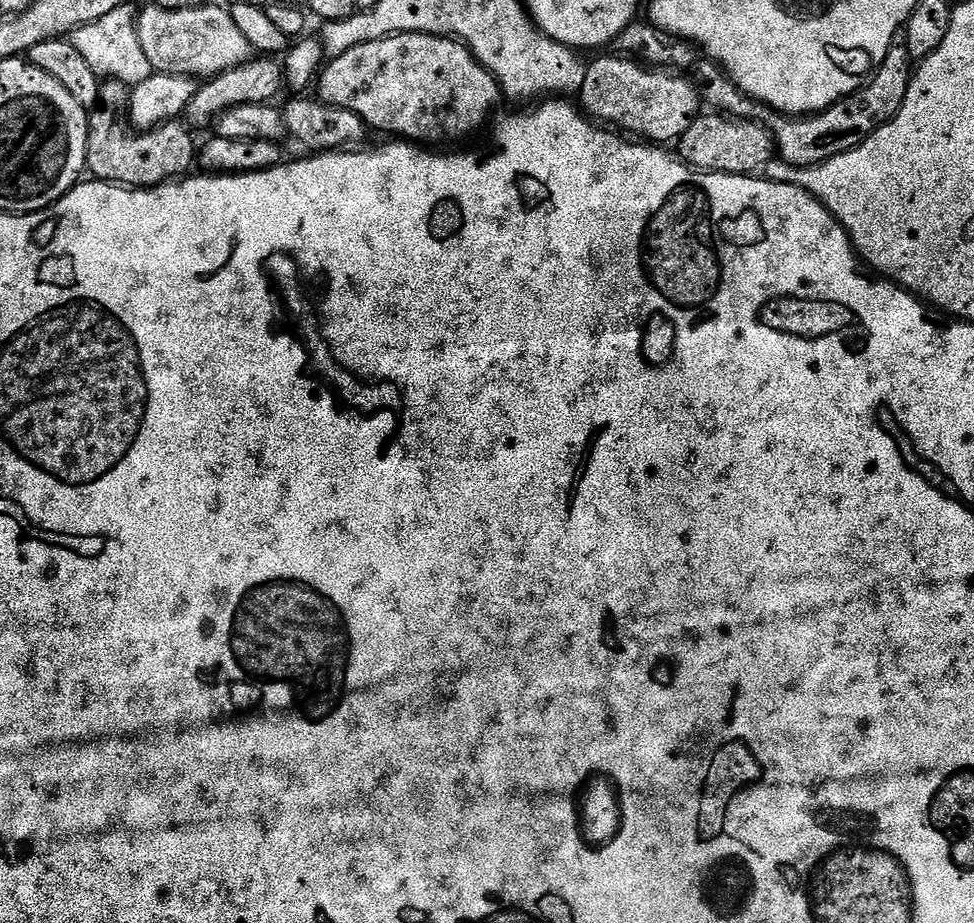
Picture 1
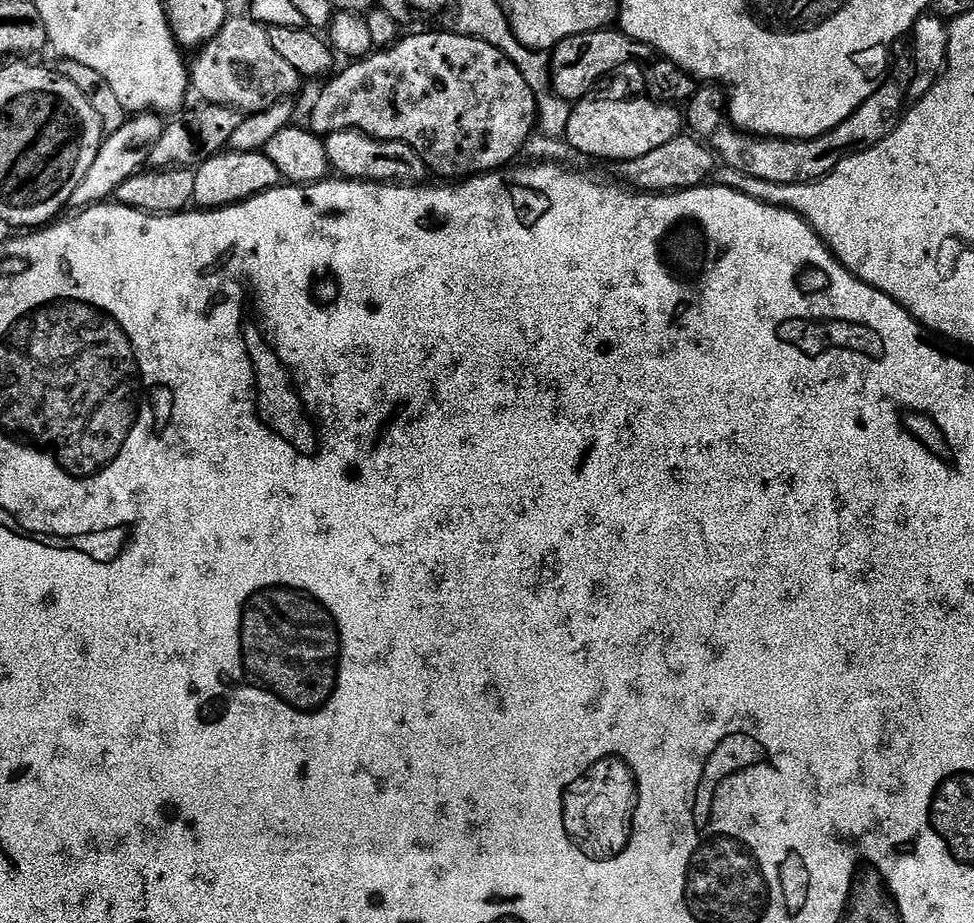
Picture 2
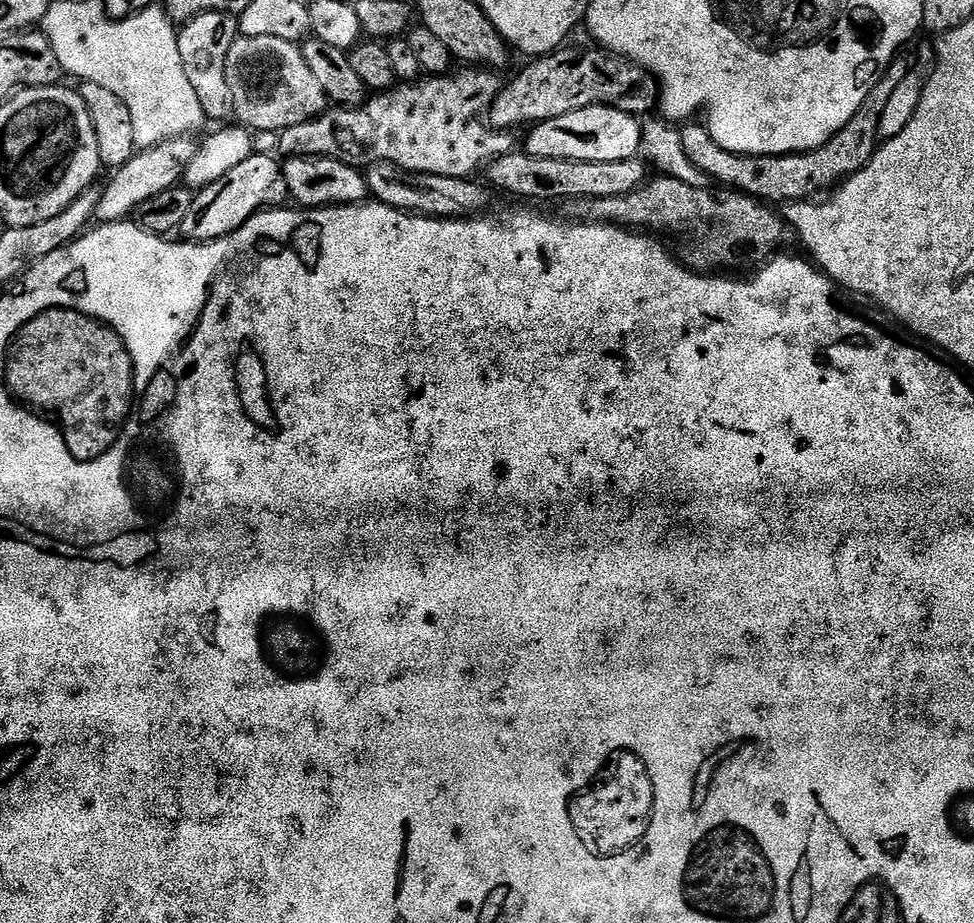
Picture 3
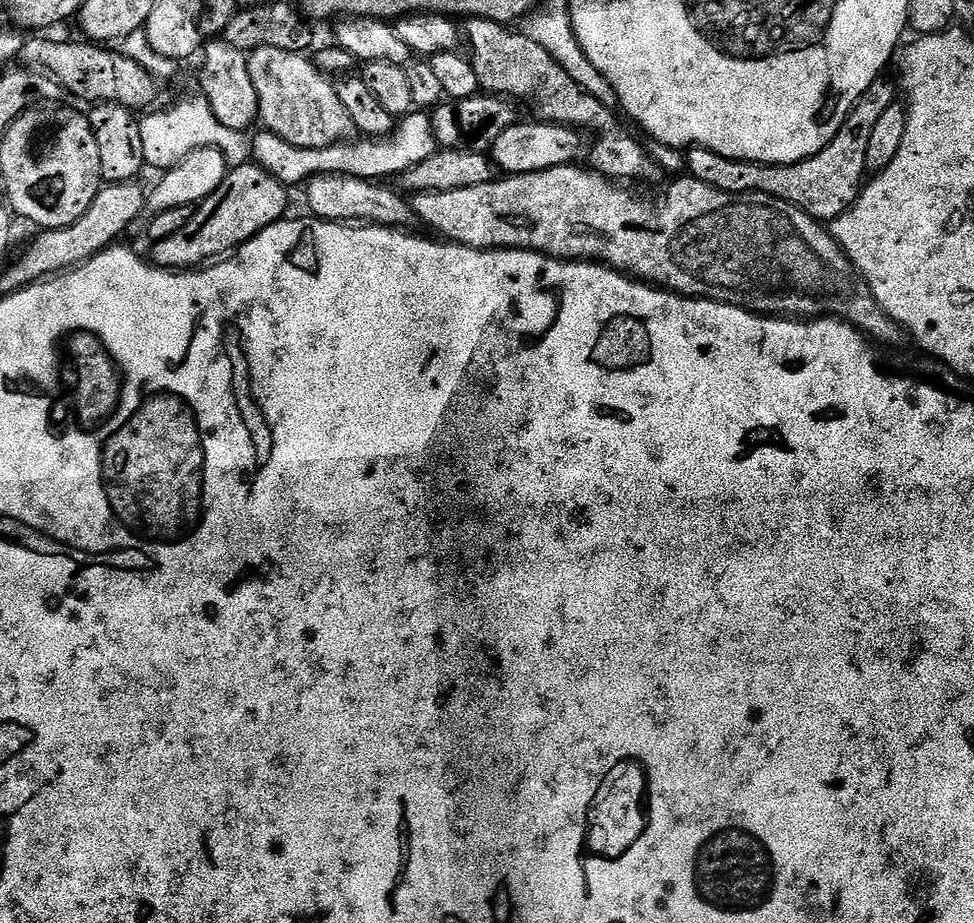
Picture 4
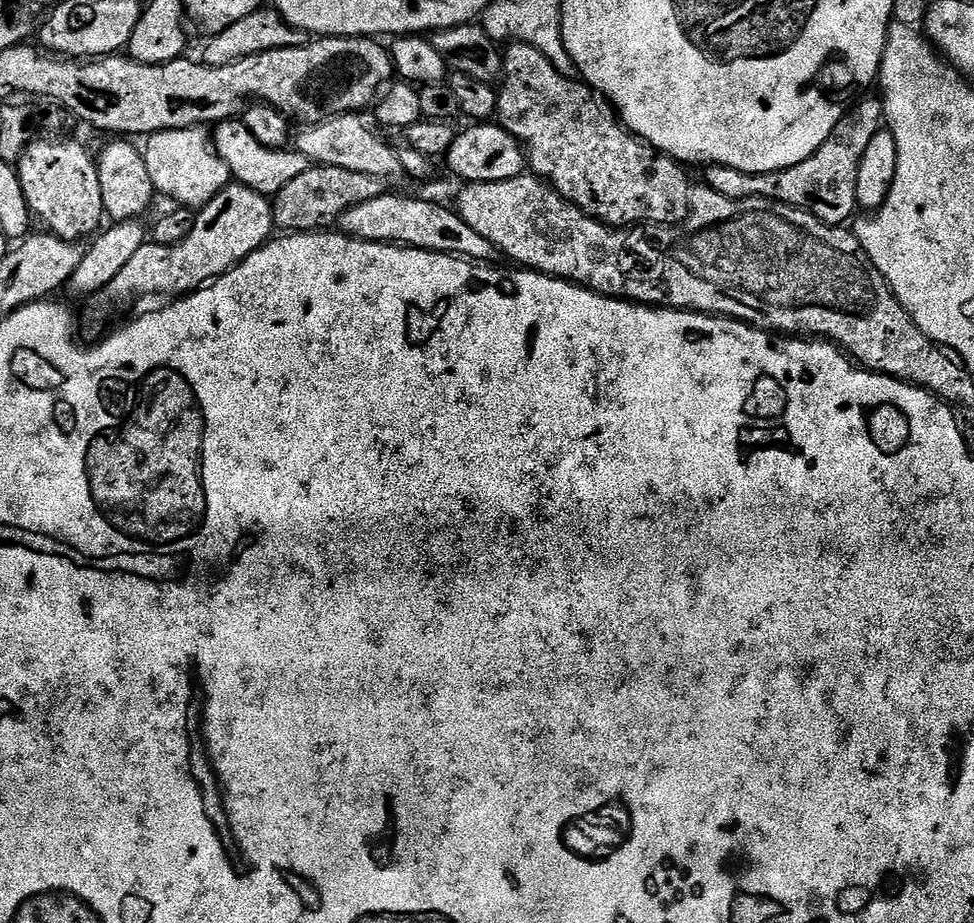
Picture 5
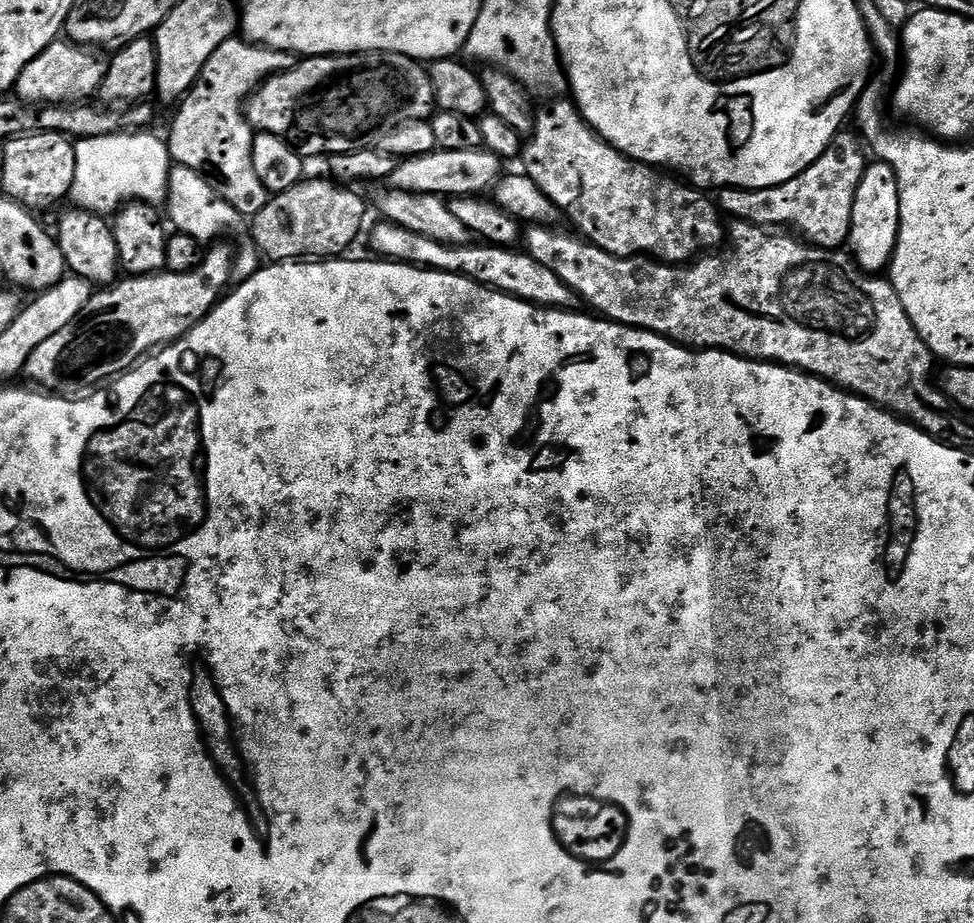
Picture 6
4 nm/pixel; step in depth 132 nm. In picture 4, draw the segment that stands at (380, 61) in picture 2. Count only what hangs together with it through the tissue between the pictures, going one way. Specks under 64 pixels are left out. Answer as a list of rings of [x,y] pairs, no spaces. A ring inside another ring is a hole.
[[[413,110],[397,123],[389,136],[383,138],[345,138],[324,148],[303,148],[286,142],[281,136],[264,134],[251,137],[252,157],[278,182],[285,186],[303,185],[315,176],[353,176],[359,180],[383,181],[383,176],[397,177],[410,166],[418,166],[430,154],[438,151],[438,145],[432,133],[432,117],[427,111]]]

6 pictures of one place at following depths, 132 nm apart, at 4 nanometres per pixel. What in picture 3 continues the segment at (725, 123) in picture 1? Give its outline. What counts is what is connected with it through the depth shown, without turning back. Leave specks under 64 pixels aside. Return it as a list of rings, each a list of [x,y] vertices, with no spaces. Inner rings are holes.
[[[513,150],[494,158],[486,166],[487,183],[500,192],[525,196],[528,200],[597,200],[630,194],[649,179],[650,168],[643,159],[618,162],[578,162],[566,158],[538,158],[527,150]]]

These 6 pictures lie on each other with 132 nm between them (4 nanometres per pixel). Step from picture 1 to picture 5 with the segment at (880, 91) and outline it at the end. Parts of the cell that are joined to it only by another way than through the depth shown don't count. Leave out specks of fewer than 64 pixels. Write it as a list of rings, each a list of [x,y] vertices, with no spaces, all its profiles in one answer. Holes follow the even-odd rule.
[[[879,99],[855,101],[844,116],[834,126],[830,138],[806,162],[798,166],[784,168],[781,172],[749,174],[733,168],[713,167],[711,183],[723,196],[741,200],[743,196],[762,196],[784,206],[797,204],[800,208],[812,208],[812,212],[824,224],[844,224],[857,215],[856,191],[858,190],[858,166],[870,138],[882,130],[884,124],[884,106]]]

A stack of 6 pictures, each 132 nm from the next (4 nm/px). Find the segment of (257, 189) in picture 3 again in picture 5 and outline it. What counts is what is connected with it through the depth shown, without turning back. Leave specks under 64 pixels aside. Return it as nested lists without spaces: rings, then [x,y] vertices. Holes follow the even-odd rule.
[[[233,182],[227,188],[223,188],[214,199],[196,212],[196,225],[186,238],[177,244],[157,244],[145,242],[142,250],[136,251],[130,262],[119,274],[114,277],[106,289],[109,296],[116,304],[124,304],[135,296],[152,296],[155,292],[161,292],[164,298],[179,298],[190,292],[197,292],[209,282],[224,276],[236,264],[241,264],[251,252],[267,244],[274,232],[274,221],[272,219],[273,201],[265,193],[256,192],[247,188],[245,184]]]

